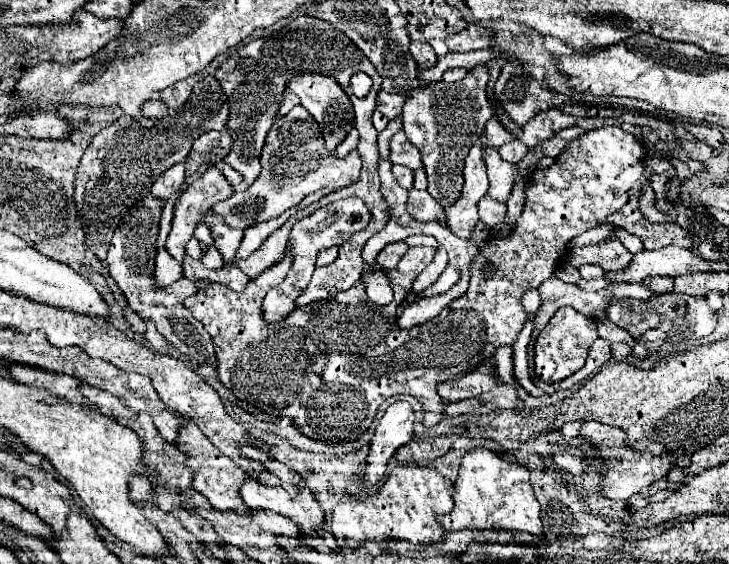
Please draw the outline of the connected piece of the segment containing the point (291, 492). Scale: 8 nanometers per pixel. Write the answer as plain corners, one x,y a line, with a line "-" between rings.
242,448
242,454
248,456
248,458
254,458
254,460
260,460
264,462
264,466
270,468
272,474
276,474
282,484
278,488
266,488
262,486
258,480
246,480
246,484
242,486
242,500
246,504
250,504
250,508
264,508
264,510
272,510
272,512
278,512
278,514
284,514
288,518
292,518
294,522
300,527
310,528
310,532
314,534
318,526
322,526
324,522
324,514
322,514
322,508
318,506
318,500
310,494
310,488
306,486
306,482
302,482
302,478
298,478
298,474
294,474
292,470
288,470
286,464
274,460
272,456
260,452
260,450
254,450
254,448

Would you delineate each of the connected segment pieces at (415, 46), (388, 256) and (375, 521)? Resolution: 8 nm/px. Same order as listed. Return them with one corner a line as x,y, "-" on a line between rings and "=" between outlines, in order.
412,42
410,52
422,70
436,66
436,52
432,50
432,46
428,42
=
404,242
390,244
378,254
376,261
382,268
394,268
400,262
400,258
406,254
406,250
408,246
=
398,464
376,494
342,494
336,510
332,510
332,534
340,548
356,548
364,542
394,538
430,544
444,538
444,528
436,516
450,512
452,506
454,502
448,482
434,466

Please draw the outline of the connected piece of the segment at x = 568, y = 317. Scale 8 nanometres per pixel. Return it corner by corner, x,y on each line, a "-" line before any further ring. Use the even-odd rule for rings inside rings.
570,306
560,308
534,342
534,372
538,374
538,378
546,380
548,384
568,378
570,374
574,374
584,366
586,354
596,338
598,338
598,332
596,332
594,320
576,312

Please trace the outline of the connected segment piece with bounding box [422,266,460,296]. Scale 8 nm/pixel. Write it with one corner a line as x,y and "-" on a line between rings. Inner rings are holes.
448,266
448,268
442,272
442,276
440,276
422,296
436,296
436,294
442,294
442,292
450,290
458,280
460,280
460,270
458,270
456,266

